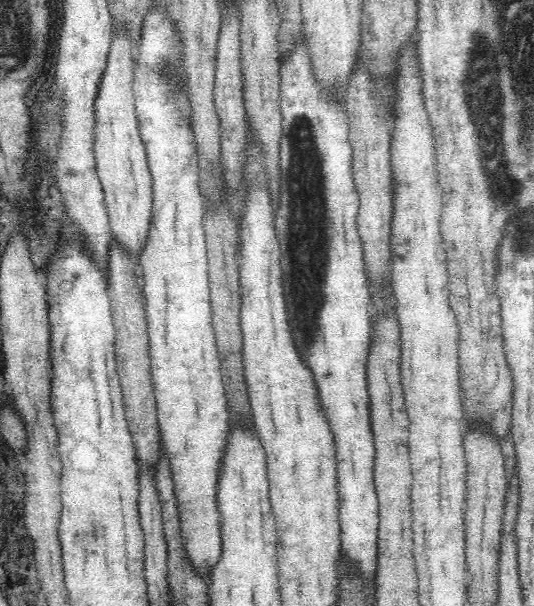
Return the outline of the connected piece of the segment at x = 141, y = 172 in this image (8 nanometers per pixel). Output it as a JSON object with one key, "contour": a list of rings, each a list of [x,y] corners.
{"contour":[[[112,26],[111,46],[107,56],[107,68],[103,72],[99,92],[95,98],[94,154],[97,175],[103,191],[109,223],[115,242],[139,263],[143,246],[149,240],[152,222],[153,178],[143,139],[139,130],[134,101],[134,59],[132,44],[126,30]]]}

